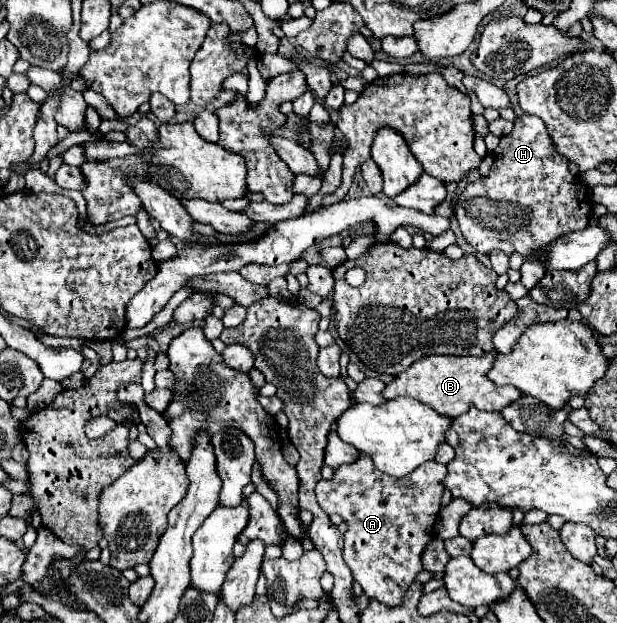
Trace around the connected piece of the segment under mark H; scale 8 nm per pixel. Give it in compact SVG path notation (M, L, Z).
M521 115L515 121L513 131L501 137L499 147L495 149L493 171L465 187L459 203L455 205L455 215L467 243L475 251L489 253L499 249L507 255L519 253L525 261L533 261L533 251L541 251L541 247L549 247L553 239L569 235L569 231L583 229L589 223L591 193L587 185L569 171L569 161L553 147L545 123L535 115Z

